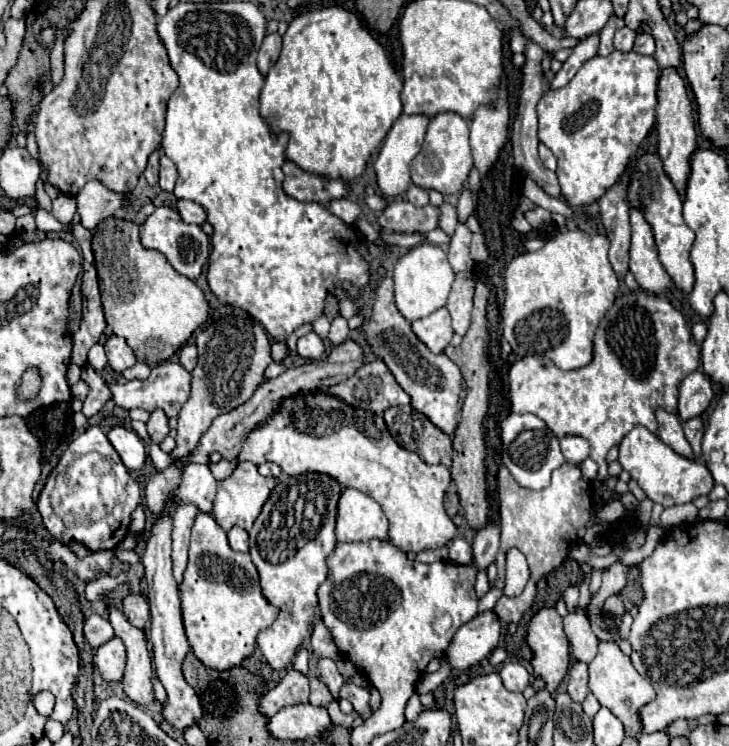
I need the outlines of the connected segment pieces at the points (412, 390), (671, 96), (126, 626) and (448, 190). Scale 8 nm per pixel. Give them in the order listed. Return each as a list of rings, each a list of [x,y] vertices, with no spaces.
[[[384,278],[376,290],[376,298],[372,304],[370,318],[362,324],[364,340],[370,344],[372,352],[384,360],[388,370],[394,374],[396,382],[402,386],[404,392],[410,394],[412,406],[426,414],[432,424],[436,424],[448,436],[454,434],[458,420],[460,420],[460,402],[458,392],[462,384],[460,368],[446,356],[446,354],[432,354],[424,342],[416,338],[410,328],[410,322],[398,312],[394,304],[392,292],[392,278]]]
[[[662,68],[658,76],[658,104],[656,104],[656,134],[658,134],[658,156],[664,164],[666,174],[676,184],[678,192],[684,194],[684,184],[690,172],[690,156],[696,150],[696,126],[692,116],[692,102],[688,88],[678,68]]]
[[[112,602],[108,604],[110,608],[110,624],[116,632],[118,638],[126,644],[128,650],[128,662],[126,662],[126,672],[122,678],[122,686],[126,696],[136,702],[136,704],[148,704],[154,700],[152,694],[152,662],[146,650],[146,634],[144,630],[132,626],[126,618],[124,612]]]
[[[442,112],[430,120],[424,146],[412,162],[412,182],[416,186],[438,190],[442,194],[454,194],[462,190],[462,184],[466,182],[468,172],[474,164],[468,144],[468,128],[470,128],[470,120],[462,118],[456,112]]]

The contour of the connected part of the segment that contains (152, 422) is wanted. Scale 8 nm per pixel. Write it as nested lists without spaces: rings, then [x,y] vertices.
[[[156,410],[156,412],[152,412],[150,414],[150,420],[146,422],[146,426],[148,426],[148,434],[150,434],[150,440],[154,442],[154,444],[160,444],[166,436],[168,436],[168,418],[166,418],[166,414],[162,412],[162,410]]]

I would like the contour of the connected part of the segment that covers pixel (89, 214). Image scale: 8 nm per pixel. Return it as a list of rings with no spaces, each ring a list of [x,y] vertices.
[[[92,180],[88,182],[76,196],[78,200],[78,214],[80,222],[86,230],[94,230],[98,222],[102,222],[108,216],[114,216],[120,208],[126,206],[124,194],[116,194],[108,188],[104,188],[100,182]]]

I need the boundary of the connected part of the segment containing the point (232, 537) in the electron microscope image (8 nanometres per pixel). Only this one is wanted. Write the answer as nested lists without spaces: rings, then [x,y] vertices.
[[[242,528],[228,530],[228,542],[230,542],[232,550],[248,552],[248,534],[246,534],[246,530],[242,530]]]

